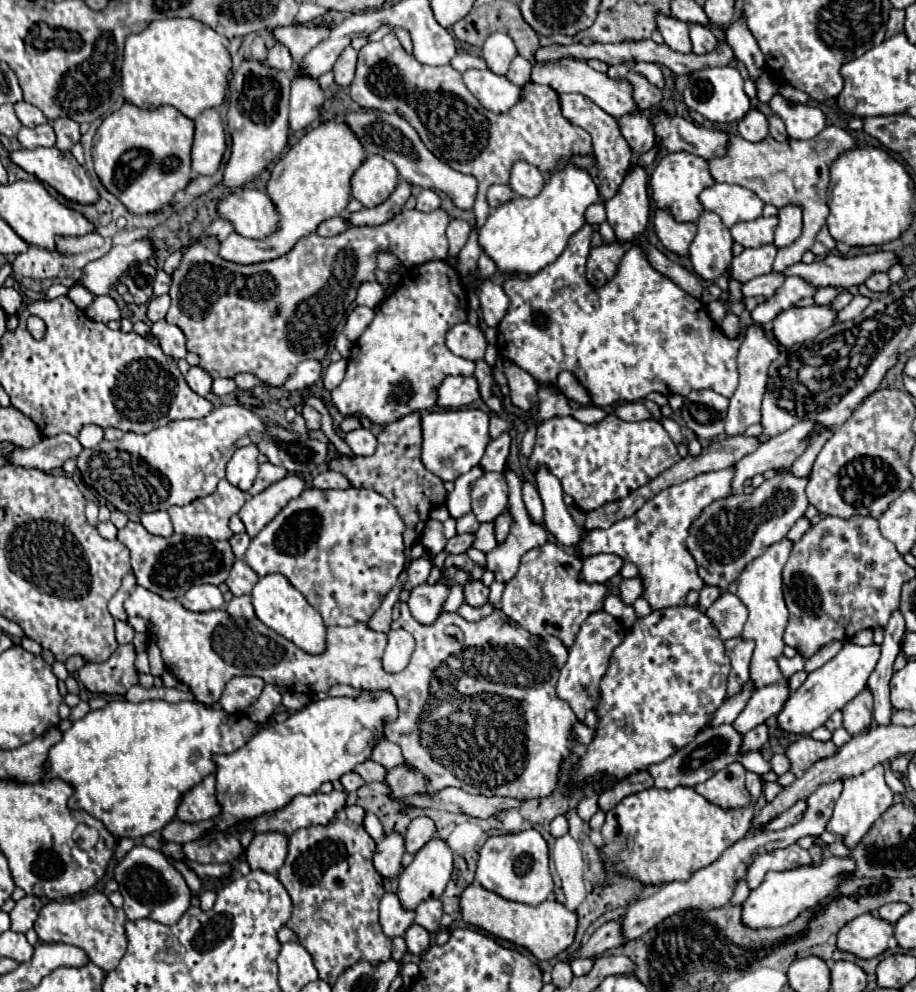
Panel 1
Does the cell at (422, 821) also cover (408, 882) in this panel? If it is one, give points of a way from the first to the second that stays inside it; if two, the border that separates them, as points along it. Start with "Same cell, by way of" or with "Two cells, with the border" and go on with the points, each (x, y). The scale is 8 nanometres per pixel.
Two cells, with the border (415, 855), (427, 842), (429, 842), (429, 840), (431, 840), (431, 838), (434, 838), (436, 835)

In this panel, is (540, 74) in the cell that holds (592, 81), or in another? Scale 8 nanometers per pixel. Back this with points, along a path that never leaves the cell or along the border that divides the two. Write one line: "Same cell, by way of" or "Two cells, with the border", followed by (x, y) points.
Same cell, by way of (566, 78)

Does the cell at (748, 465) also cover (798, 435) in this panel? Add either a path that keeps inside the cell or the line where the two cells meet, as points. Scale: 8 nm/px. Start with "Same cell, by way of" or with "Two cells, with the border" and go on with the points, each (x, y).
Same cell, by way of (769, 452)

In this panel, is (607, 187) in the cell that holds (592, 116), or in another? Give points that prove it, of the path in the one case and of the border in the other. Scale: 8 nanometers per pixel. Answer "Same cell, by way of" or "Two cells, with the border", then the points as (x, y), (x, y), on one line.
Same cell, by way of (602, 173)

